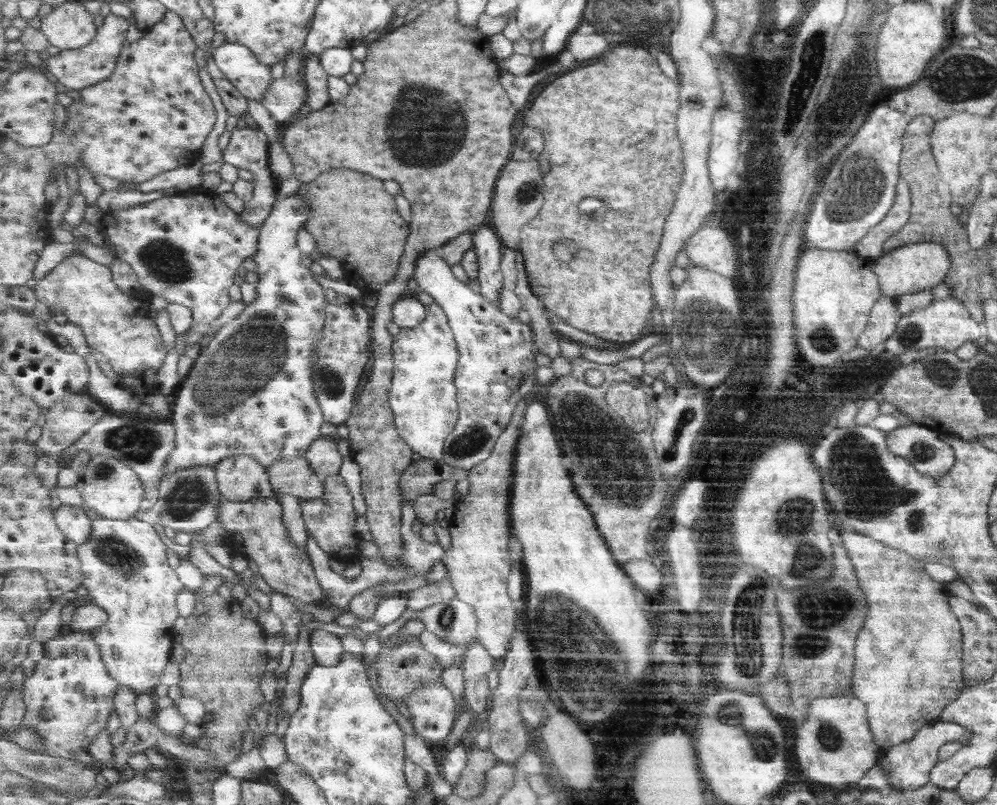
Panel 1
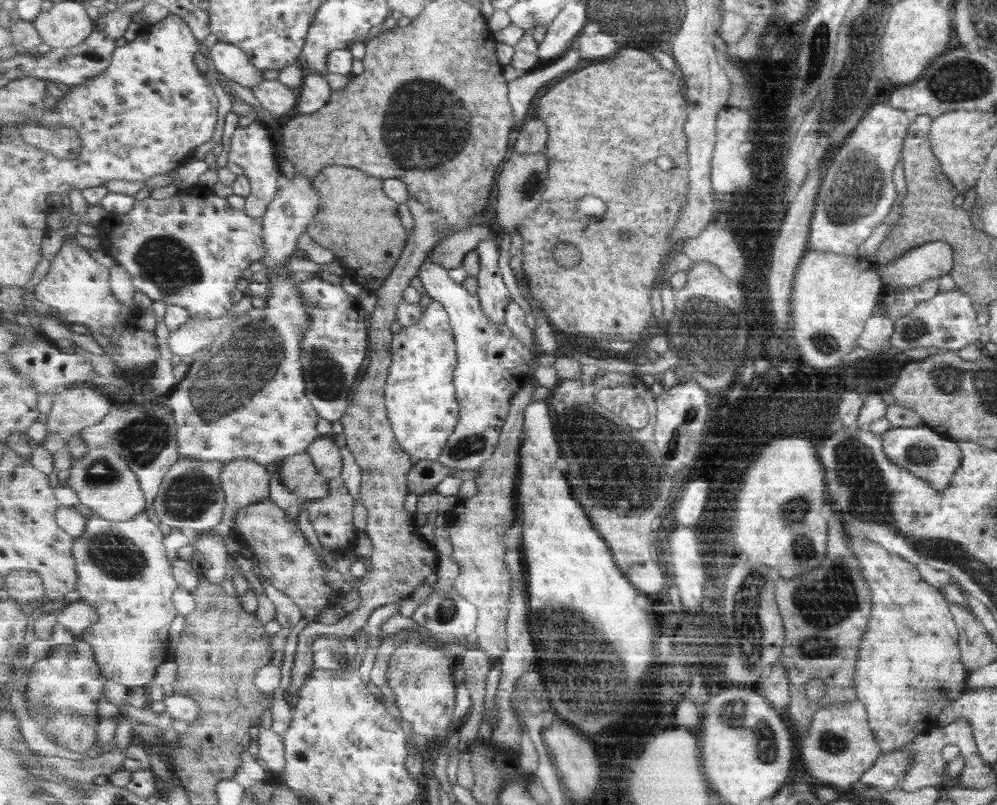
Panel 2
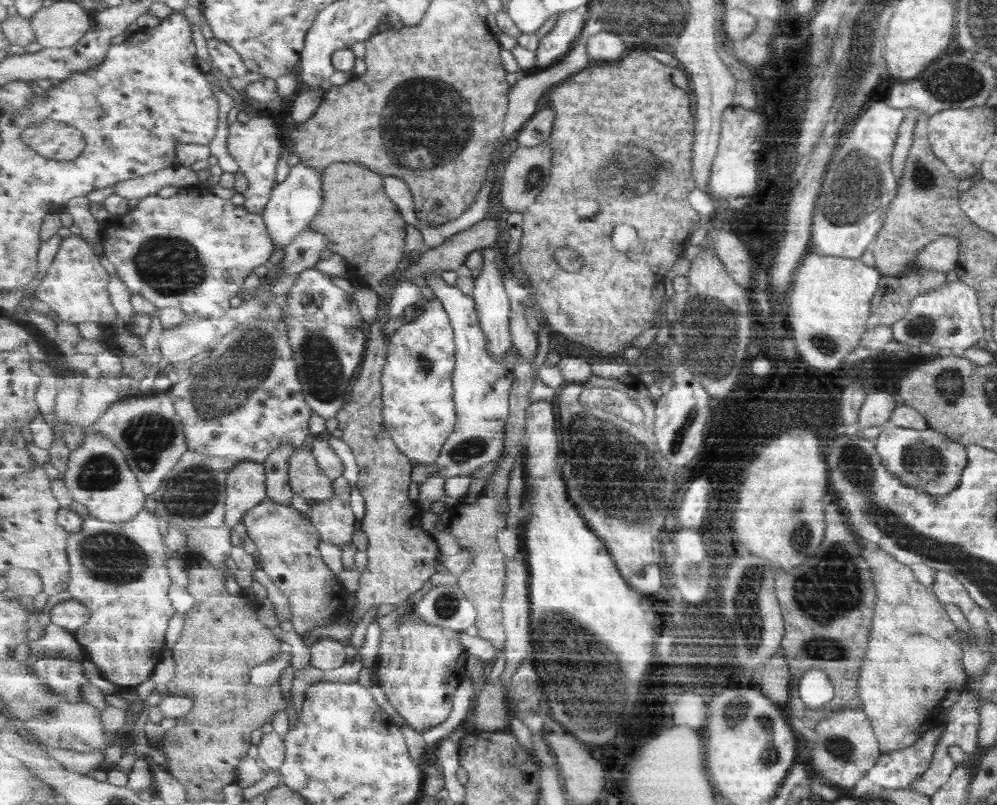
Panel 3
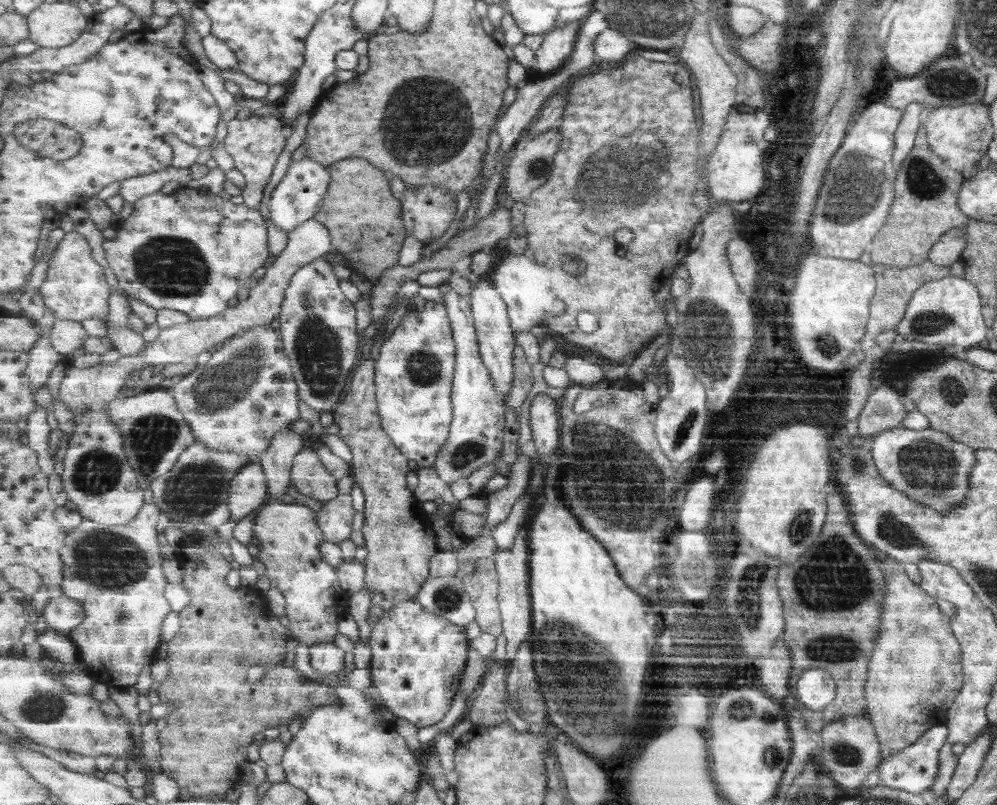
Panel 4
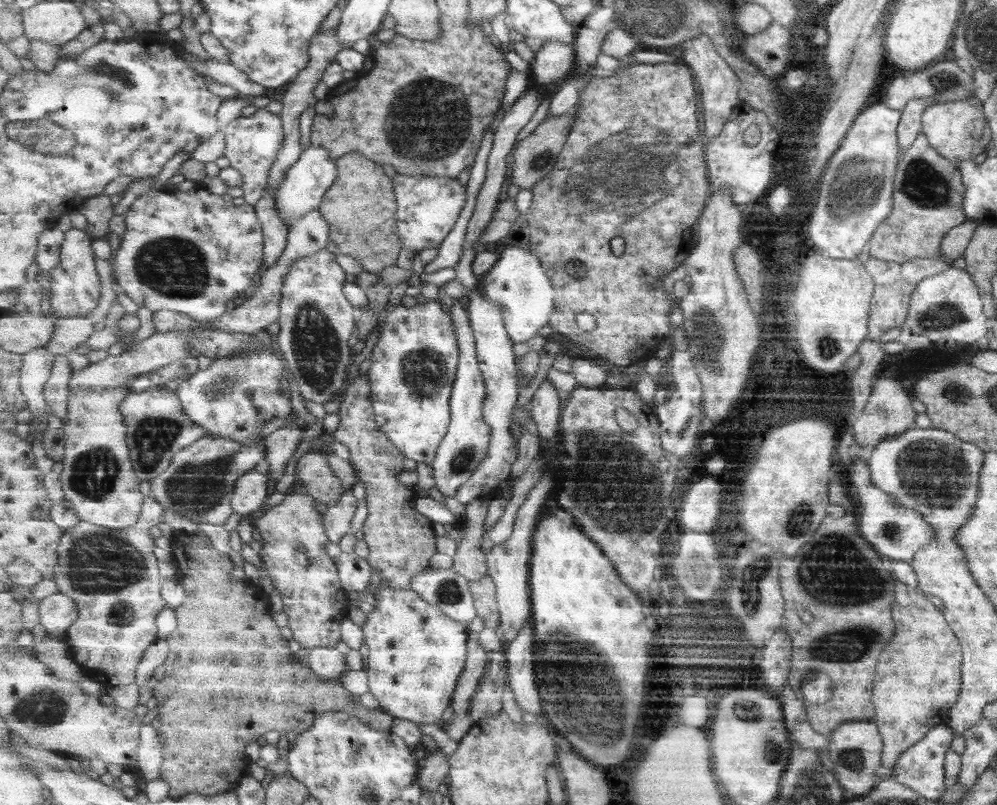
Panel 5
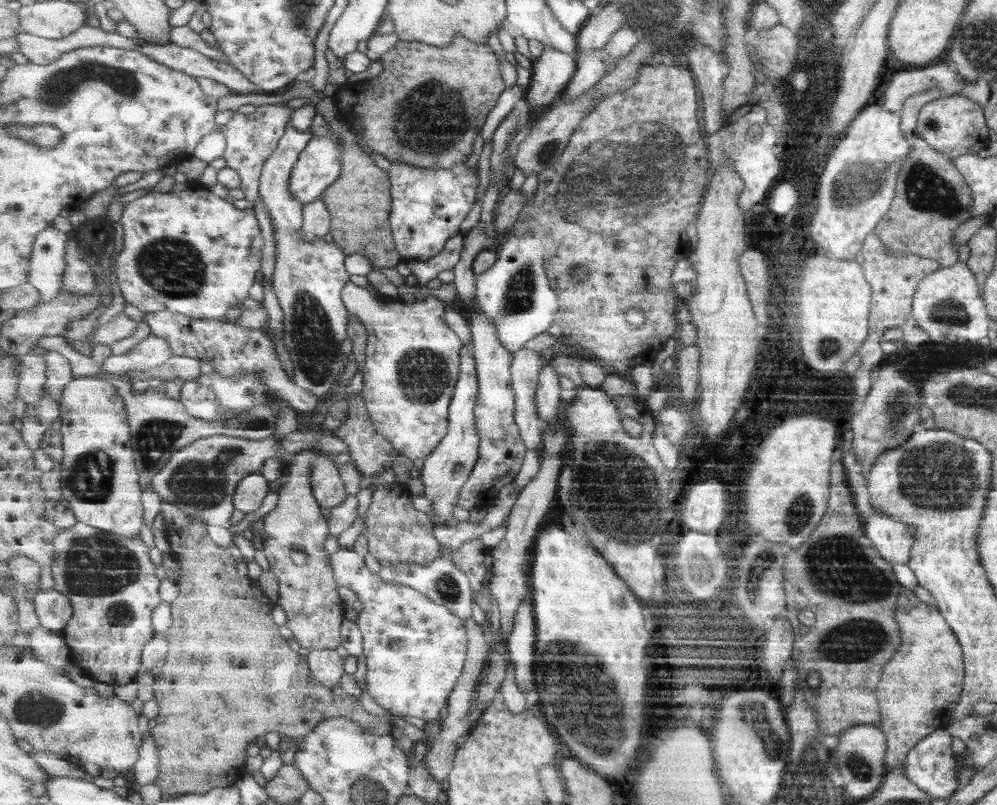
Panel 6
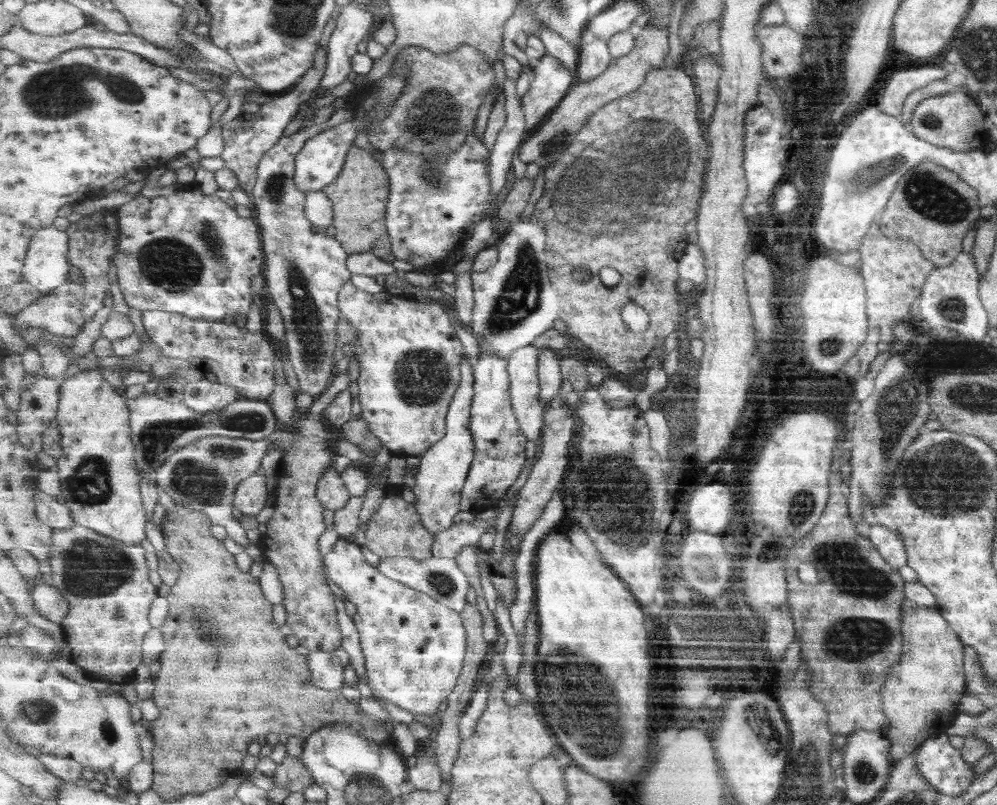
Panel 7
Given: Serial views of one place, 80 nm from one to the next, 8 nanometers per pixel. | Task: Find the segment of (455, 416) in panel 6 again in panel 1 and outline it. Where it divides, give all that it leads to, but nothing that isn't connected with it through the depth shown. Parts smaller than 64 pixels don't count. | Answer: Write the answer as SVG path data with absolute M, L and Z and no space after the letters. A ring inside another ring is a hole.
M437 249L425 251L418 260L414 274L418 287L433 297L446 312L455 340L458 341L460 359L455 382L458 387L459 420L455 431L446 440L444 459L447 464L471 470L490 458L499 438L507 431L521 400L529 398L535 388L537 362L535 362L534 331L531 325L512 319L500 306L487 297L473 292L467 282L459 282L451 272L451 265Z

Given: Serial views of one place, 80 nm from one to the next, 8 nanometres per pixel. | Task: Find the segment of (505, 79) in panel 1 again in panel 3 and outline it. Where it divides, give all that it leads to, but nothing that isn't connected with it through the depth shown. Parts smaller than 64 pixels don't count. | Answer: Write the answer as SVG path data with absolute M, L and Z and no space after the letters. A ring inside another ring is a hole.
M589 14L586 17L585 24L583 24L583 32L581 32L580 40L569 51L569 54L559 63L553 67L546 68L538 73L532 75L525 74L519 76L517 82L510 89L508 94L509 108L505 117L505 139L511 141L512 138L516 138L518 132L526 125L526 122L532 118L532 116L539 110L539 102L543 100L543 94L547 90L551 90L553 86L560 85L564 80L567 80L571 75L582 71L587 66L591 66L594 62L587 52L586 40L603 30L604 23L598 18Z

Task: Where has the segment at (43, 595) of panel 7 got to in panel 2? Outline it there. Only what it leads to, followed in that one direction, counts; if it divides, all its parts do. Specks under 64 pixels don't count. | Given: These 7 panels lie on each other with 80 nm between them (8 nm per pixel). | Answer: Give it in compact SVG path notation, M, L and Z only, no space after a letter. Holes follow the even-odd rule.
M83 600L70 602L56 614L58 624L63 624L69 632L77 637L82 637L100 618L98 610Z

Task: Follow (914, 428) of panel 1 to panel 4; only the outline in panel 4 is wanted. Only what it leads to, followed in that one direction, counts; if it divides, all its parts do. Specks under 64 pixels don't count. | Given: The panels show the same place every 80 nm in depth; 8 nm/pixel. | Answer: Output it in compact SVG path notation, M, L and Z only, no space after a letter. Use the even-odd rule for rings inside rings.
M899 426L878 432L873 436L869 452L877 472L891 488L903 492L908 499L942 513L960 505L964 499L969 471L975 462L973 448L929 427L909 430Z

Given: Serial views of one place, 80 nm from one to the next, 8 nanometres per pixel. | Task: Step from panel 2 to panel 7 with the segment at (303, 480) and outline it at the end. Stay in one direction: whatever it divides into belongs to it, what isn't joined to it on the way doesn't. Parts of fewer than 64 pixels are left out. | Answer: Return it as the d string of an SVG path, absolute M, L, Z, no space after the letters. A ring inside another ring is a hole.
M334 466L329 467L318 482L318 499L322 501L322 505L326 509L336 511L340 508L345 508L349 499L352 497L342 473Z

